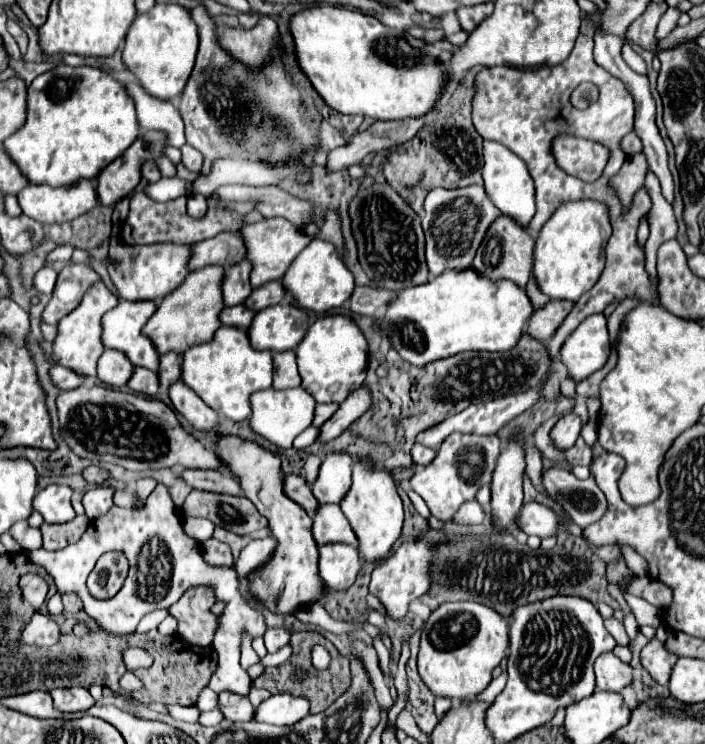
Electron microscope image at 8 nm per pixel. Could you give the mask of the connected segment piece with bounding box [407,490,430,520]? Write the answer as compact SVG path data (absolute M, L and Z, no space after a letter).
M410 490L407 492L414 508L417 510L417 512L419 512L419 514L421 514L421 516L423 516L424 518L427 518L427 520L430 517L430 511L427 507L427 505L425 504L425 501L423 501L423 499L414 491Z

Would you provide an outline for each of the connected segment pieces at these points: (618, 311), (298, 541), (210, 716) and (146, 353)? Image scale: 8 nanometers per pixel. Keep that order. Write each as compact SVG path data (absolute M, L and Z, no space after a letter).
M629 298L629 300L623 300L623 302L615 308L615 312L607 318L611 348L615 346L617 332L619 332L619 328L621 328L621 318L623 318L623 314L627 314L627 310L629 310L629 308L635 308L637 304L639 304L639 300L631 300L631 298Z
M233 436L223 438L219 446L221 446L223 462L229 464L235 478L241 482L243 494L267 518L269 530L277 540L277 546L271 558L257 572L247 576L249 594L255 596L255 600L259 600L267 610L275 614L285 614L285 616L291 616L293 612L299 612L305 606L321 602L325 598L325 588L317 568L319 546L311 534L309 514L283 494L281 460L275 454L259 448L257 444L241 442L239 438L233 438Z
M216 708L209 712L202 712L198 722L203 726L213 726L219 724L223 718L221 711Z
M119 300L119 304L103 316L103 346L121 350L133 366L145 366L157 372L159 354L151 340L141 334L141 328L155 310L155 302L131 304L127 300Z

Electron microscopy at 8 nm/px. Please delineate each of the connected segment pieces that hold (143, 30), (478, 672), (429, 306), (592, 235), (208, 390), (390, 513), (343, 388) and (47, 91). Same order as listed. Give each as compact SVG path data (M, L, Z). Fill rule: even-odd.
M155 4L147 14L133 20L123 46L123 64L137 76L147 94L159 100L173 100L183 94L197 56L197 26L189 10L179 4Z
M445 602L431 612L421 630L417 670L437 698L471 700L489 686L491 670L505 656L507 644L507 622L493 608L479 602Z
M475 270L443 272L435 280L401 290L387 306L377 328L387 336L399 356L413 366L427 366L459 352L495 352L517 344L529 316L533 314L531 300L517 284L491 284Z
M567 202L567 206L561 206L539 230L537 242L535 242L535 266L533 276L543 294L547 294L551 300L579 300L581 294L593 288L597 282L603 266L605 266L605 244L611 236L611 224L607 206L601 202Z
M221 326L211 342L189 348L183 354L181 380L207 406L225 414L233 422L241 422L251 414L249 396L257 390L271 388L271 352L257 352L251 348L247 332L231 326Z
M367 462L353 464L353 486L341 500L341 510L351 522L351 528L359 540L359 552L363 562L381 562L391 554L393 544L401 536L403 528L403 504L395 490L395 482L387 470L371 470Z
M323 316L319 318L299 342L297 364L301 374L301 388L307 390L315 402L341 404L353 390L357 390L365 380L367 368L367 340L353 320L345 316Z
M61 64L41 76L37 76L27 88L27 118L25 124L11 134L3 146L21 174L31 184L73 184L81 178L95 178L101 168L119 158L137 138L139 124L135 118L133 100L127 96L125 86L109 72L91 66L71 68Z

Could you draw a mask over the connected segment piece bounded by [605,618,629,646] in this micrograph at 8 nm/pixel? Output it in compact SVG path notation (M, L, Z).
M615 618L605 620L605 628L607 628L607 632L617 640L617 644L623 644L623 646L629 644L629 638L627 638L627 634L625 634L625 628L623 628L623 624L621 624L619 620L615 620Z

